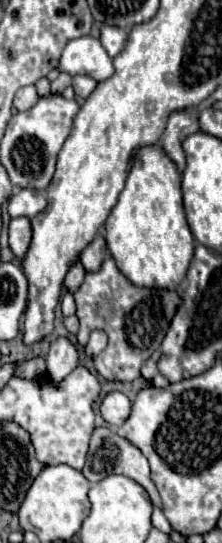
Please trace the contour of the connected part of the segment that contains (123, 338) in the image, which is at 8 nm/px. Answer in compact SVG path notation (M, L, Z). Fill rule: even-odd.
M108 255L98 271L86 271L82 285L74 291L78 305L78 343L86 345L88 333L102 329L108 335L108 347L94 357L94 369L112 381L134 381L140 377L142 363L160 347L172 317L182 305L182 293L174 289L146 289L132 285L122 271L116 267L114 259Z

